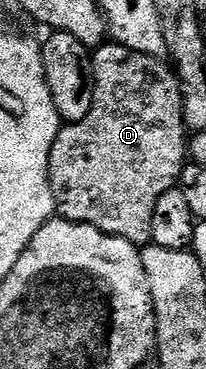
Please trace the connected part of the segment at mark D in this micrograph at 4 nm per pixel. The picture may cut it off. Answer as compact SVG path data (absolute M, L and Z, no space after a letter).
M115 44L95 47L92 54L92 73L94 75L92 83L94 100L90 104L90 112L86 112L86 120L61 125L58 136L54 140L54 148L50 148L48 179L56 201L56 214L65 218L67 222L88 222L104 234L113 234L122 240L130 240L130 244L143 248L152 241L152 217L154 216L154 204L158 204L158 196L177 187L186 165L189 139L186 137L184 125L184 94L180 91L180 80L176 77L175 69L167 61Z

